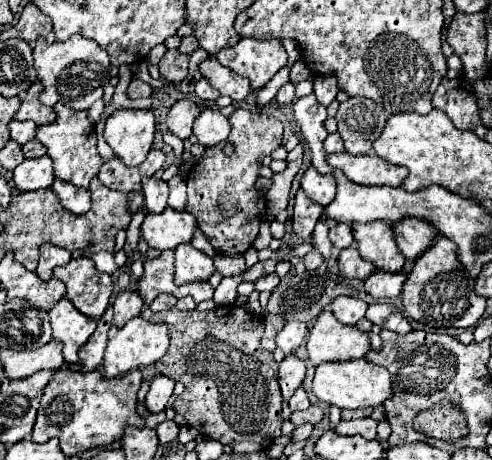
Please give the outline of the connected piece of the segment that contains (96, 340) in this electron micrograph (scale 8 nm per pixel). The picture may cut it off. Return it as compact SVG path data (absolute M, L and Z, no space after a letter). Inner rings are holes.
M113 304L101 316L99 326L93 332L93 336L89 338L89 342L79 348L79 362L77 362L77 366L81 366L81 372L91 372L91 370L101 366L103 352L105 352L105 346L107 346L107 332L111 328L111 322L113 322Z

